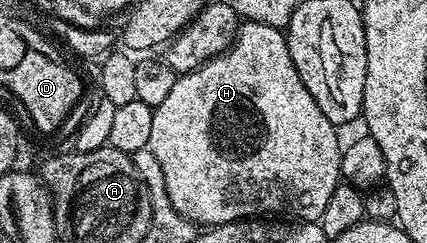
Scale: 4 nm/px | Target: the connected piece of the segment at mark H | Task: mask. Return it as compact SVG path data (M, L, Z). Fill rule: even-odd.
M243 21L233 44L219 58L205 62L191 74L179 76L176 84L172 84L172 92L168 92L168 97L160 100L160 104L154 107L152 136L148 148L152 156L156 156L156 161L164 172L164 188L168 192L168 200L172 200L172 208L176 208L180 216L199 227L222 226L225 222L250 220L255 216L289 216L294 220L318 222L324 216L324 208L328 208L328 200L332 197L332 192L336 192L342 178L343 147L340 142L338 146L337 133L339 131L334 123L328 120L328 116L324 116L324 112L320 112L320 104L312 100L312 92L304 88L300 72L296 72L296 64L292 64L292 52L288 52L285 33L268 24Z

